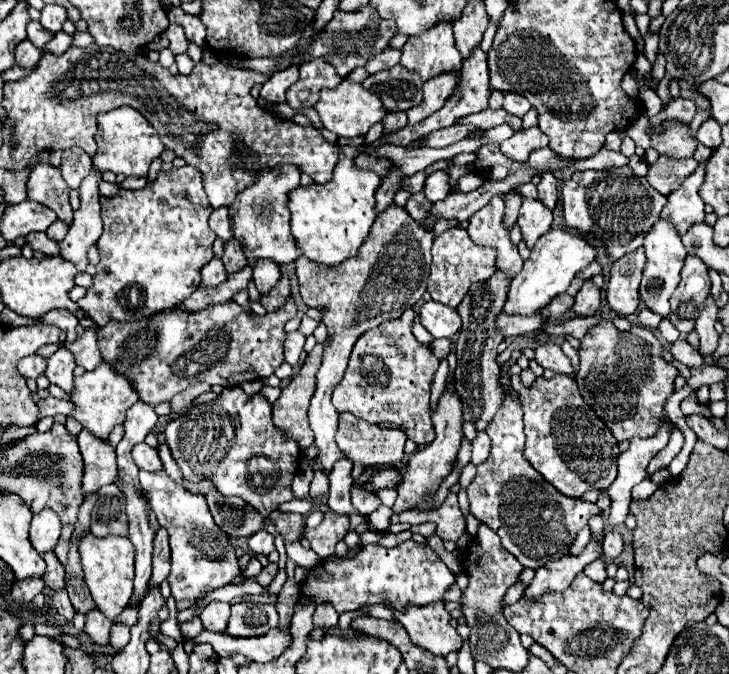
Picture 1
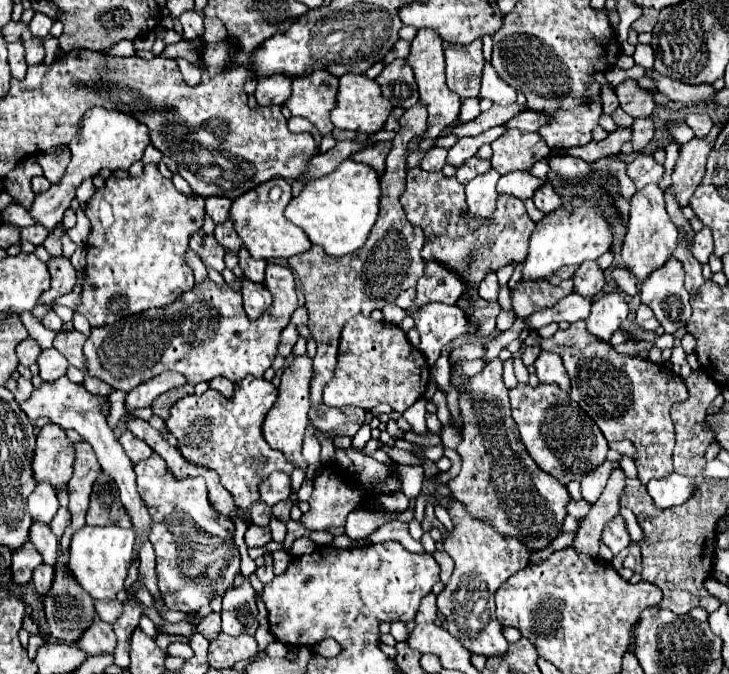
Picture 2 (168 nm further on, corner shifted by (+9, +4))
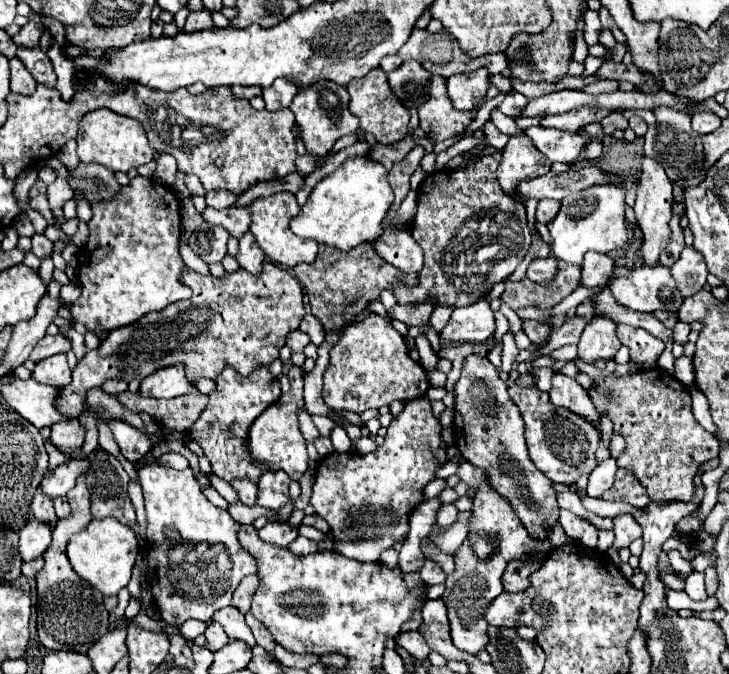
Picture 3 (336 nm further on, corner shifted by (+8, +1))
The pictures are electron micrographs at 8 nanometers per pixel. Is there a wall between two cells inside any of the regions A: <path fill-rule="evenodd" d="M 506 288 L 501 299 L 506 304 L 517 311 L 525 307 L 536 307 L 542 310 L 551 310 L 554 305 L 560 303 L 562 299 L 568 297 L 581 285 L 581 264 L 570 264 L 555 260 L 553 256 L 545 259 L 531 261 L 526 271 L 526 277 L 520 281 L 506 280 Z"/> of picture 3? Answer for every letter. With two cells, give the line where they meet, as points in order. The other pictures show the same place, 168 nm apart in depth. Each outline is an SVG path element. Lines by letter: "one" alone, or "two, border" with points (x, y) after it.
A: two, border (557, 260), (555, 264), (556, 271), (548, 281), (540, 283), (526, 276)

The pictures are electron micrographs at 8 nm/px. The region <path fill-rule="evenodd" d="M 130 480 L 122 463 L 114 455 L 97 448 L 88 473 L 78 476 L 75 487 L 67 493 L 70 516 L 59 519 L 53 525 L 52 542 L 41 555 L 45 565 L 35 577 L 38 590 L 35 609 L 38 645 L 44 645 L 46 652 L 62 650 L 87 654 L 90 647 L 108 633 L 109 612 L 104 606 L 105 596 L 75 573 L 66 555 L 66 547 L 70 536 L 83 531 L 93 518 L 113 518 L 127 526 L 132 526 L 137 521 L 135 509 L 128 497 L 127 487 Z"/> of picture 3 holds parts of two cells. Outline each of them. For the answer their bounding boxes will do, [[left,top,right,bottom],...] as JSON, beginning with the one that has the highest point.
[[86,448,137,526],[35,474,109,654]]

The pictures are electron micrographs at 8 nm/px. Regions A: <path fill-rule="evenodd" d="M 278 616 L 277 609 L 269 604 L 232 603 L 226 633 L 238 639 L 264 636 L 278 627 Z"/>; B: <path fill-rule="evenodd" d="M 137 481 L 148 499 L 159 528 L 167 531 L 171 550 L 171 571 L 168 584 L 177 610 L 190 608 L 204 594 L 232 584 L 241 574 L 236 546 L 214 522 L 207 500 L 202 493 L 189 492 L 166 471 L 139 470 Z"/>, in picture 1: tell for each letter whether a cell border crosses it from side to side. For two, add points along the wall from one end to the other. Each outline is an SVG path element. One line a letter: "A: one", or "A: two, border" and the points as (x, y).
A: one
B: one

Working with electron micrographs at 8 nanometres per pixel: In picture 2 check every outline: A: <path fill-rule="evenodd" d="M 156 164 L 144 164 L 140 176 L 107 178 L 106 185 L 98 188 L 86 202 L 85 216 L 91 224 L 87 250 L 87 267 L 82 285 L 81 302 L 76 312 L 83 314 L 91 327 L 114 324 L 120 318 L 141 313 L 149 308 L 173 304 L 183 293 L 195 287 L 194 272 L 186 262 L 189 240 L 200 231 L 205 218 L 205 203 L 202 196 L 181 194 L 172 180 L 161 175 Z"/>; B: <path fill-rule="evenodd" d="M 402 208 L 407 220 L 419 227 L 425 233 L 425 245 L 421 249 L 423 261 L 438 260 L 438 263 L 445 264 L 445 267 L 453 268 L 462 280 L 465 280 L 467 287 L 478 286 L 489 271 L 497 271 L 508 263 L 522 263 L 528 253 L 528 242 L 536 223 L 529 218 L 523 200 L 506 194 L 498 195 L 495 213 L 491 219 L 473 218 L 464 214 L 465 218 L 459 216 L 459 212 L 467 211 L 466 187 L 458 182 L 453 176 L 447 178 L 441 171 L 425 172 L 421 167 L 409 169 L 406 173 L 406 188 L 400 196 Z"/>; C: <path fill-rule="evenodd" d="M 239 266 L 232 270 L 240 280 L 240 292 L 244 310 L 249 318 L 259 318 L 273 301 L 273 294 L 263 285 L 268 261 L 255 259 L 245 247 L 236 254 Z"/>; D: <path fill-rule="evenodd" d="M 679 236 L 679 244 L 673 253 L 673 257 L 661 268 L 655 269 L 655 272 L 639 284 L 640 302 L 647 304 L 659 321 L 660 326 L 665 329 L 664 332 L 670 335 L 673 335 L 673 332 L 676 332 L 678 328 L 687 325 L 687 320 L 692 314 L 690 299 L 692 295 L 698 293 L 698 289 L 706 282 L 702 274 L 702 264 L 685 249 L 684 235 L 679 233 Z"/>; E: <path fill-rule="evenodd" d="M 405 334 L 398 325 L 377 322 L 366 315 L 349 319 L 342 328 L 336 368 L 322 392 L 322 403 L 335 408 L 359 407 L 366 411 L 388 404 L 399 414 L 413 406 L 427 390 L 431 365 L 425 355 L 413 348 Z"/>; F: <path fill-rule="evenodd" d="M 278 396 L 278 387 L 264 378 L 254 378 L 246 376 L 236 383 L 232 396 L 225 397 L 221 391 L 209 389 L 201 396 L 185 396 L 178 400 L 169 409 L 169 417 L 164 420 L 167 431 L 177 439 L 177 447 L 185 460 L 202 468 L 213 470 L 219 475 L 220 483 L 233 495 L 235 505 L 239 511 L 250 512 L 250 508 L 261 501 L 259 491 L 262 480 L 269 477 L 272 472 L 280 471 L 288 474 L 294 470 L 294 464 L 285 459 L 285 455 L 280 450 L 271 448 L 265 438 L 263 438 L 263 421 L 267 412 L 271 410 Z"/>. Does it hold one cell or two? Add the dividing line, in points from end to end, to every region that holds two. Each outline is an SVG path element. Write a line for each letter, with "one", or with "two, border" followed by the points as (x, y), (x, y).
A: one
B: one
C: two, border (238, 267), (249, 279), (262, 283)
D: two, border (673, 257), (676, 257), (683, 264), (683, 285), (692, 294)
E: one
F: one

